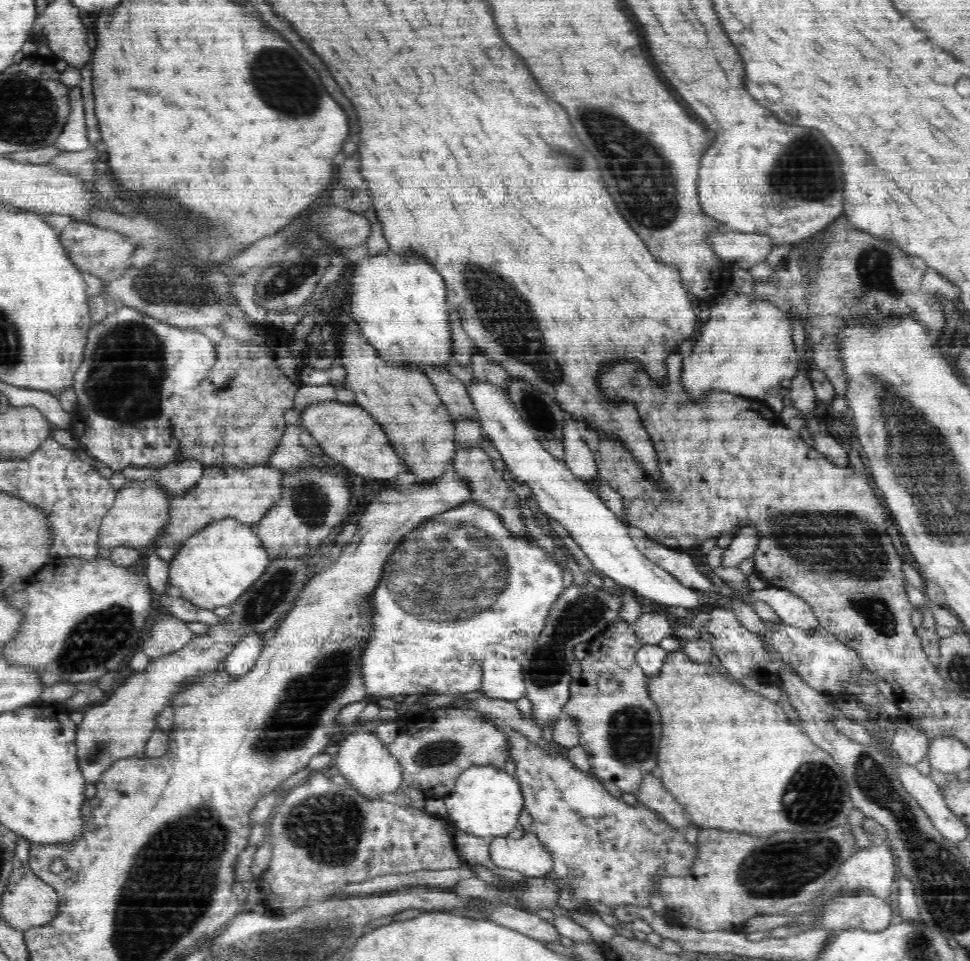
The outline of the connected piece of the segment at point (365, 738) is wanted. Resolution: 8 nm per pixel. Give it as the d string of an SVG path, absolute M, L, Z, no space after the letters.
M354 730L346 736L346 740L340 744L340 752L336 754L333 763L350 784L353 791L370 800L382 800L382 794L396 795L398 788L402 786L403 771L401 765L394 758L393 753L388 752L384 745L376 738L376 734L368 730Z

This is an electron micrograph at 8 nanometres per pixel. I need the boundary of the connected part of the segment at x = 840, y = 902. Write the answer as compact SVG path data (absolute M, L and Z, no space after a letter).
M862 891L831 902L826 907L821 928L832 931L860 928L876 932L884 930L892 918L894 912L884 899Z

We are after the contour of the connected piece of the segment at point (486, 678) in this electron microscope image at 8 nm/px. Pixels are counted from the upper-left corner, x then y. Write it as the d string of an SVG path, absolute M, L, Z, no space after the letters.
M488 655L482 660L479 690L492 699L515 701L526 694L521 659Z

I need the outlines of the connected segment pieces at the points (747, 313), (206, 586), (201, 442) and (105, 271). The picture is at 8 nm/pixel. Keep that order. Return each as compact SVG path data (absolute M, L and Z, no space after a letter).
M728 290L722 292L710 306L710 320L694 342L692 354L684 358L686 364L685 392L692 400L704 394L702 388L714 388L743 398L763 401L768 389L784 378L793 380L798 372L798 359L789 316L767 298L757 294L740 295Z
M222 519L210 523L185 540L174 556L170 568L170 582L184 588L186 596L200 608L230 606L265 573L272 562L256 535L254 527L236 519Z
M222 338L222 342L215 346L215 353L218 354L216 366L211 364L210 368L212 368L212 372L206 378L203 378L204 382L200 382L200 386L190 394L190 398L184 400L184 402L172 402L174 404L174 414L171 418L171 427L173 432L172 436L175 438L175 444L177 444L177 456L179 456L181 461L192 459L205 466L218 466L218 464L222 464L222 466L234 466L240 469L247 469L248 467L264 465L269 456L276 450L284 428L286 428L286 420L282 418L282 412L292 408L292 400L295 400L296 394L300 390L300 386L302 386L300 384L300 376L298 376L300 366L296 362L280 362L276 358L272 362L268 362L266 352L252 352L252 346L238 344L234 338Z
M74 220L59 233L59 242L62 243L68 260L74 263L81 273L89 272L105 284L120 279L124 270L132 267L130 258L134 256L134 250L136 250L136 246L132 242L128 242L128 239L120 232Z

